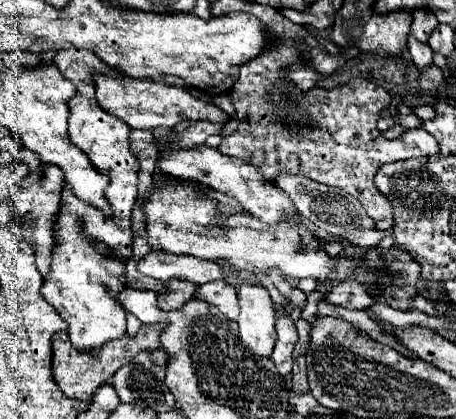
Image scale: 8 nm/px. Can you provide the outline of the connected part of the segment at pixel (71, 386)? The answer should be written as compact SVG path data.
M142 325L142 331L136 337L124 335L122 339L116 339L112 343L106 343L100 351L92 351L92 353L80 353L72 347L68 333L66 331L58 331L52 337L52 347L54 347L54 361L52 361L52 377L56 381L56 385L60 387L60 391L70 397L70 399L80 399L80 401L92 401L92 395L96 393L98 387L102 387L122 365L130 363L134 353L138 353L140 349L144 351L154 351L160 347L160 337L162 327L160 325Z

